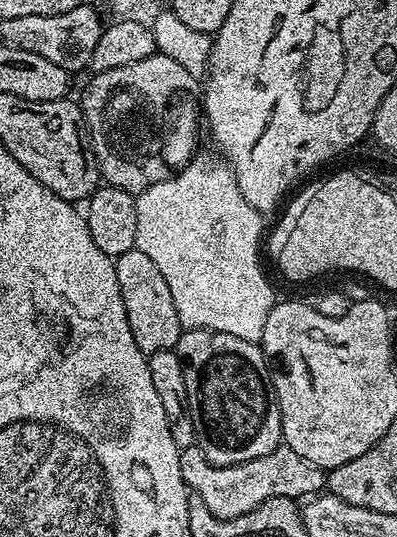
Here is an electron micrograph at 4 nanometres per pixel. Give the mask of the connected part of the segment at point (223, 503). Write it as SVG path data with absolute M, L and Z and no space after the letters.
M283 443L270 451L270 455L262 455L262 459L250 459L237 465L212 465L200 446L195 444L180 450L180 466L182 479L188 484L189 490L202 499L202 503L206 503L206 507L210 507L218 519L234 519L238 515L246 515L246 511L254 511L254 507L266 503L266 499L304 499L319 494L326 485L325 470L320 469L318 463L302 459L298 451Z

